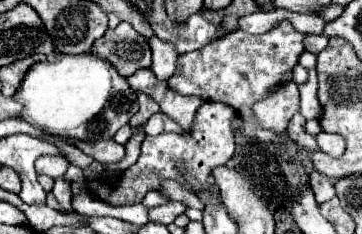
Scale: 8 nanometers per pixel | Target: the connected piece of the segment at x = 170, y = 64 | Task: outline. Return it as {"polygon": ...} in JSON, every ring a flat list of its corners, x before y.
{"polygon":[[158,36,150,38,152,48,152,66,150,70,158,76,158,80,168,80,178,68,178,52,172,42,164,42]]}

